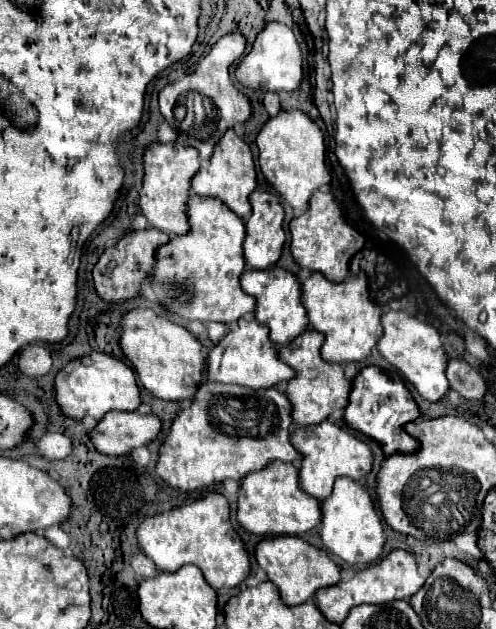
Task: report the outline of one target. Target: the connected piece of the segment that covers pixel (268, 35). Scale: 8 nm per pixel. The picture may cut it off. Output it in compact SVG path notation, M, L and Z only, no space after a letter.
M269 22L253 42L251 52L241 60L235 70L235 78L241 86L251 90L271 92L293 92L303 80L303 54L291 28L279 22Z

